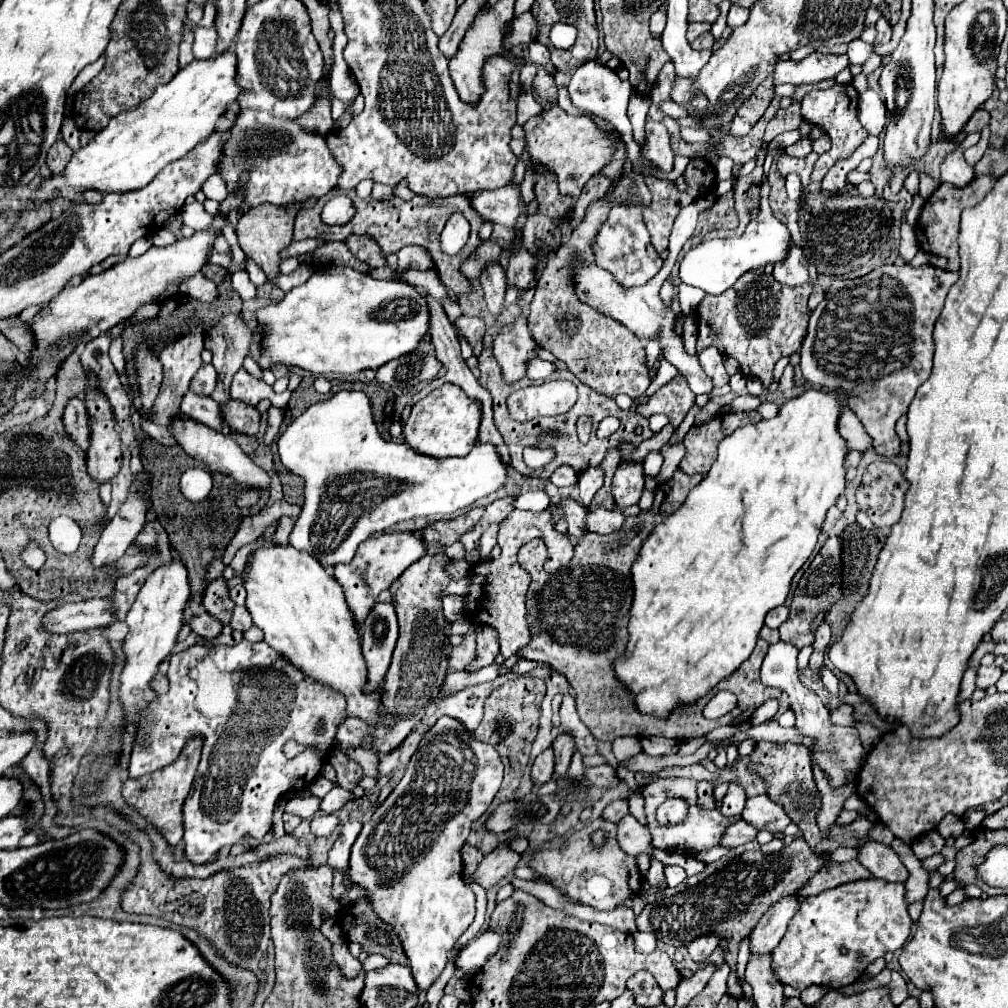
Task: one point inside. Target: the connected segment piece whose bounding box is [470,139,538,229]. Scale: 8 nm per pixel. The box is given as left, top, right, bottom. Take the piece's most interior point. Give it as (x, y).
(504, 206)

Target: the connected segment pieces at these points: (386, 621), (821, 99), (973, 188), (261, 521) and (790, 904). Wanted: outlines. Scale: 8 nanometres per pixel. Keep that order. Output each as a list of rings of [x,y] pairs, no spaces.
[[[376,601],[366,621],[360,625],[362,631],[362,655],[368,667],[366,689],[376,689],[390,665],[390,657],[398,639],[398,619],[392,603]]]
[[[834,85],[830,89],[826,89],[826,91],[812,91],[812,93],[804,95],[804,99],[802,99],[802,117],[806,121],[822,125],[826,129],[826,133],[830,135],[830,139],[832,139],[832,149],[822,153],[818,157],[816,165],[814,165],[812,183],[820,183],[836,161],[848,159],[856,151],[856,147],[862,145],[862,141],[868,137],[866,129],[858,121],[856,111],[858,111],[858,95],[850,85]]]
[[[984,175],[984,177],[976,177],[968,187],[954,187],[950,183],[940,183],[940,187],[932,193],[932,197],[926,201],[922,215],[918,219],[916,225],[916,233],[918,233],[918,243],[926,253],[932,255],[942,255],[948,257],[950,265],[948,271],[958,271],[960,269],[960,257],[958,257],[958,227],[960,227],[960,213],[966,207],[974,207],[978,205],[986,193],[992,189],[994,185],[994,177]]]
[[[280,499],[280,501],[264,507],[264,509],[262,509],[260,513],[256,513],[254,517],[244,517],[244,519],[240,519],[238,533],[236,533],[234,539],[232,539],[230,549],[226,549],[224,563],[228,565],[228,563],[232,561],[232,557],[234,557],[234,553],[236,553],[242,545],[248,545],[248,543],[256,541],[256,539],[266,531],[266,527],[268,527],[272,521],[276,521],[276,519],[280,519],[280,517],[292,517],[292,519],[296,519],[300,511],[302,511],[300,507],[290,505],[290,503],[286,503],[284,499]]]
[[[792,893],[790,897],[782,897],[782,901],[774,903],[774,907],[770,907],[762,915],[762,921],[758,921],[754,933],[750,935],[752,953],[770,953],[780,943],[788,929],[790,919],[800,909],[804,899],[806,899],[804,895]]]

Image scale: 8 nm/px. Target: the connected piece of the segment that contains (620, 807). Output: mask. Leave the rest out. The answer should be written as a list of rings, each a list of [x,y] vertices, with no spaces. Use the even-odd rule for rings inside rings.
[[[616,799],[616,801],[612,801],[612,803],[604,809],[602,817],[608,819],[608,821],[612,821],[612,823],[618,823],[618,821],[620,821],[624,815],[628,815],[628,813],[630,813],[628,801],[626,801],[626,799]]]

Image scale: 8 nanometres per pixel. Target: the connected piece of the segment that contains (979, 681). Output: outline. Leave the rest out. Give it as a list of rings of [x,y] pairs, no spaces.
[[[992,665],[992,667],[980,667],[978,673],[976,673],[976,687],[978,689],[988,689],[990,685],[994,685],[998,679],[1000,679],[1002,671]]]

